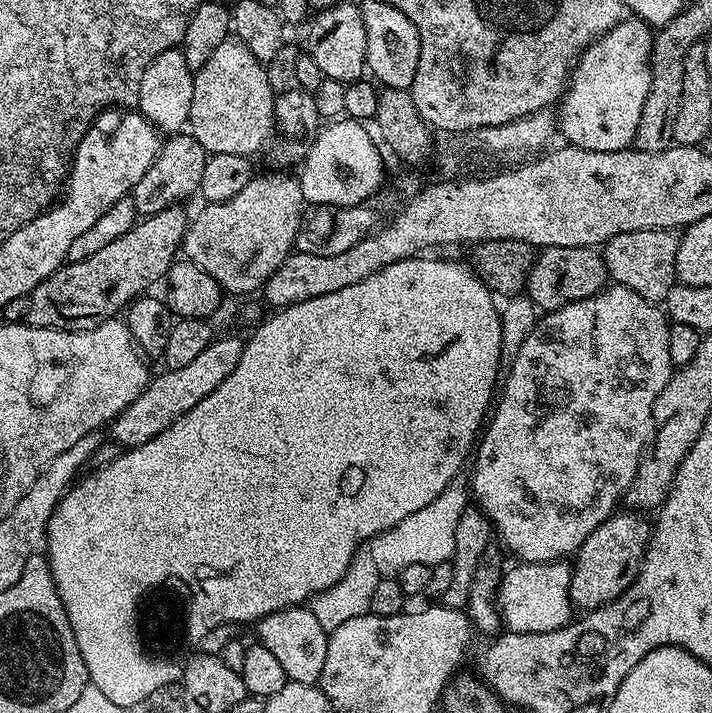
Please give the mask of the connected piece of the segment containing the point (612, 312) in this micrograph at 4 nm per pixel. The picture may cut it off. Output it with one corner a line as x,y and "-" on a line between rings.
608,286
603,292
594,294
582,302
570,302
558,310
541,315
536,321
534,330
528,332
528,337
522,342
522,350
518,350
514,362
507,365
498,399
490,412
490,419
475,445
474,463
471,465
472,480
470,479
471,499
487,516
498,540
517,556
515,558
517,561
526,564
546,564
571,557
582,546
582,542
586,542
586,538
594,534
596,527
617,511
616,503
619,500
621,503
625,499
627,490
636,477
638,466
649,451
656,435
658,427
658,420
654,415
656,399
658,394
662,394
666,382
670,382
674,371
669,353
669,327
669,317
657,305
634,294
634,290
629,288

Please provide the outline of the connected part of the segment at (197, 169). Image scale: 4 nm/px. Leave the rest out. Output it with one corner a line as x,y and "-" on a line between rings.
172,134
161,143
160,153
154,158
150,170
138,178
130,198
136,207
137,217
153,216
162,210
179,205
187,196
196,196
202,182
202,169
209,153
190,134

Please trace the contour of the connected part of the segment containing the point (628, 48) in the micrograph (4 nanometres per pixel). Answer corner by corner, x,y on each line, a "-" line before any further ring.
624,18
581,51
558,104
558,132
568,139
565,141
569,145
595,152
617,152
633,143
642,106
650,90
648,56
652,53
653,35
653,29
643,20

